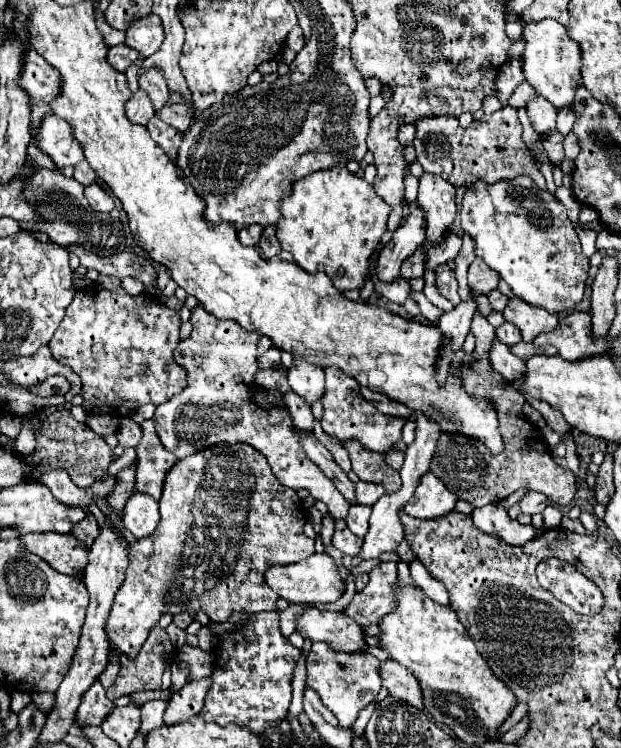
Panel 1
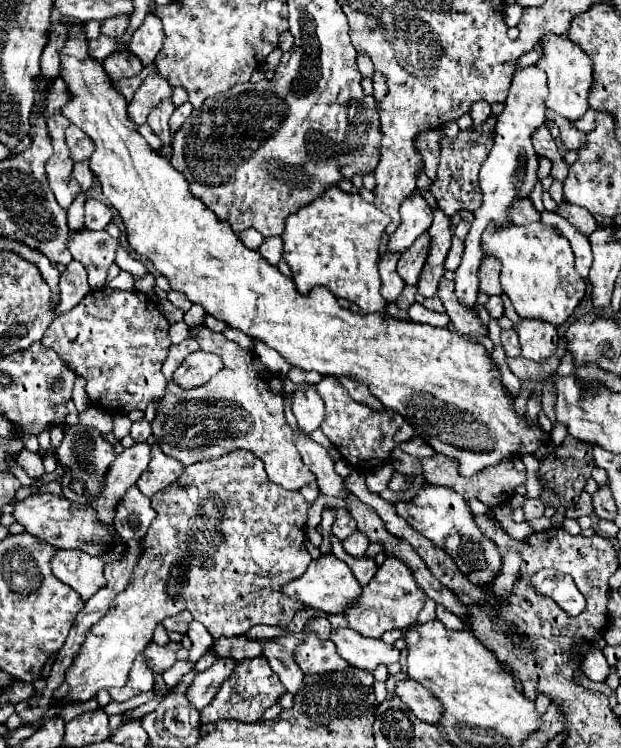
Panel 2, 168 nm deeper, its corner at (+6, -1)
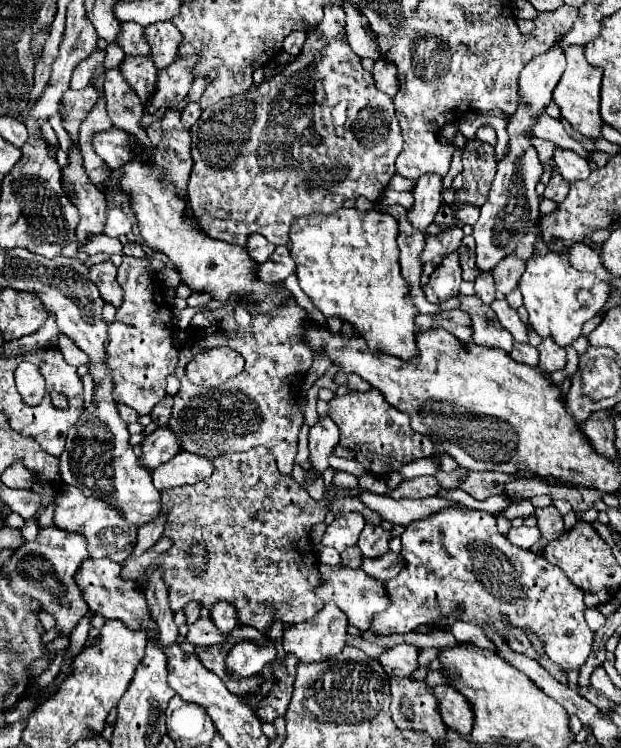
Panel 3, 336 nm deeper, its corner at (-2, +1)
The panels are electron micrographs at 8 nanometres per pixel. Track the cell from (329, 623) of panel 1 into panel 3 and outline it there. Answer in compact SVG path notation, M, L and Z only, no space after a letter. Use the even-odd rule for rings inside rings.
M396 645L386 649L378 661L388 675L410 677L418 669L418 649L414 645Z

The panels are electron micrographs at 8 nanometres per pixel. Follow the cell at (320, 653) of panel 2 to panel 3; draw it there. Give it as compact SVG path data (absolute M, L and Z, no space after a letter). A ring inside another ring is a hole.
M324 603L324 607L310 619L296 625L290 625L284 631L282 647L288 653L294 653L302 663L320 663L334 655L338 655L346 647L346 635L348 635L348 621L346 615L338 609L334 603Z

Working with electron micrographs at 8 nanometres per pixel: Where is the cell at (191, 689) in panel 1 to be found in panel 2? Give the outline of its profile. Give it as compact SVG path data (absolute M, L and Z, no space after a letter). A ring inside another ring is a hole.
M218 659L210 669L206 669L204 673L198 673L186 691L190 705L198 711L206 707L218 693L222 681L234 671L234 665L236 665L234 659Z

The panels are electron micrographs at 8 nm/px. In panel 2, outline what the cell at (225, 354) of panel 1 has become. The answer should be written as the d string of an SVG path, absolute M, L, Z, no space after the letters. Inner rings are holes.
M194 325L182 343L170 347L162 371L176 371L186 355L200 349L218 353L224 369L202 387L180 389L174 385L174 389L166 391L158 403L156 419L152 421L154 437L162 451L184 465L192 465L234 449L248 449L264 463L270 483L290 491L316 485L312 471L302 463L292 443L292 429L284 417L280 377L272 375L252 351L242 351L234 341L228 341L222 333L210 331L206 325Z

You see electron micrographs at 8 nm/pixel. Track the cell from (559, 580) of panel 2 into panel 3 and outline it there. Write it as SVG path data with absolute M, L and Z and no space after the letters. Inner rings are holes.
M460 505L438 511L426 521L416 521L408 525L402 535L402 557L406 559L406 567L398 577L386 581L390 607L374 617L370 627L372 633L408 633L418 625L432 623L432 609L452 609L458 611L458 619L462 621L478 627L490 625L504 641L508 641L508 629L512 627L518 627L522 633L532 631L544 645L546 655L564 671L580 669L588 659L594 633L584 619L586 605L582 589L576 587L562 573L562 569L550 565L542 555L534 555L530 549L520 549L508 543L508 539L498 533L494 515Z

